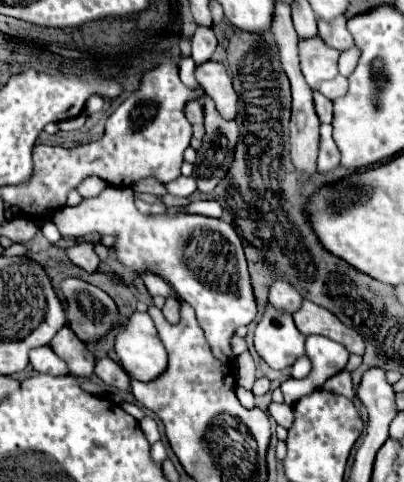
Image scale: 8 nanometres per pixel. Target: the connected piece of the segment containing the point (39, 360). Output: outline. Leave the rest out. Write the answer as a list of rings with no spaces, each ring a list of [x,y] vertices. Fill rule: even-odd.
[[[38,347],[30,351],[30,365],[38,373],[48,373],[48,375],[68,375],[68,369],[56,353],[52,353],[50,347]]]

